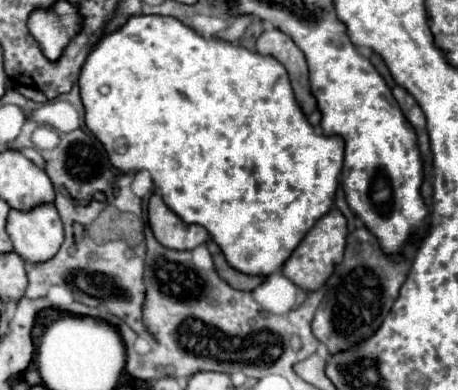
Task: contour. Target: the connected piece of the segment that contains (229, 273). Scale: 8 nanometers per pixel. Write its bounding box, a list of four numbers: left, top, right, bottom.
[207,239,267,291]

